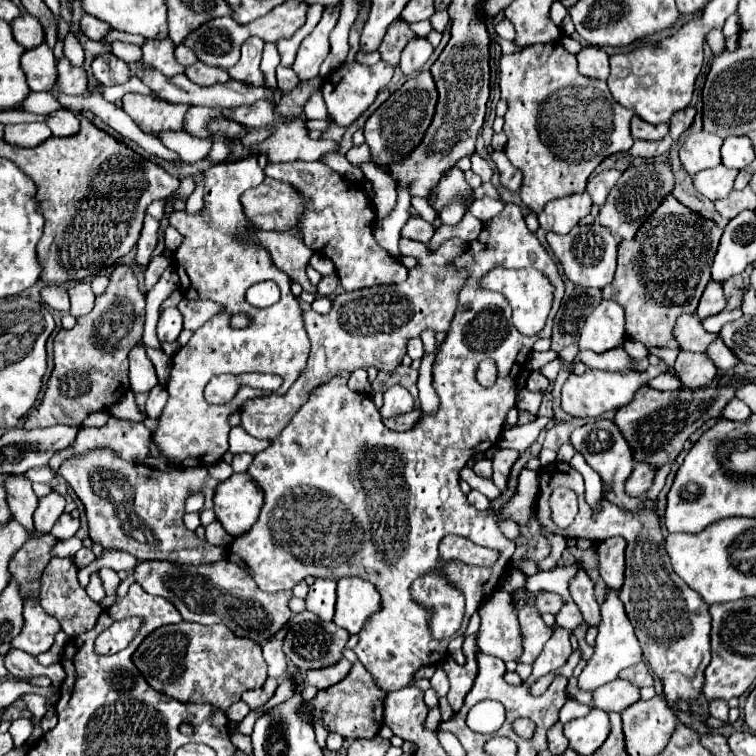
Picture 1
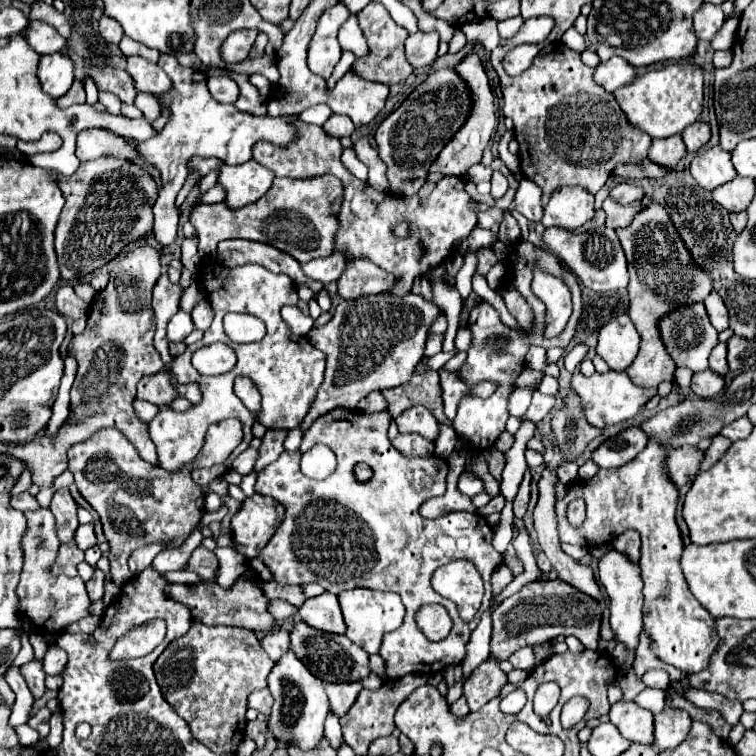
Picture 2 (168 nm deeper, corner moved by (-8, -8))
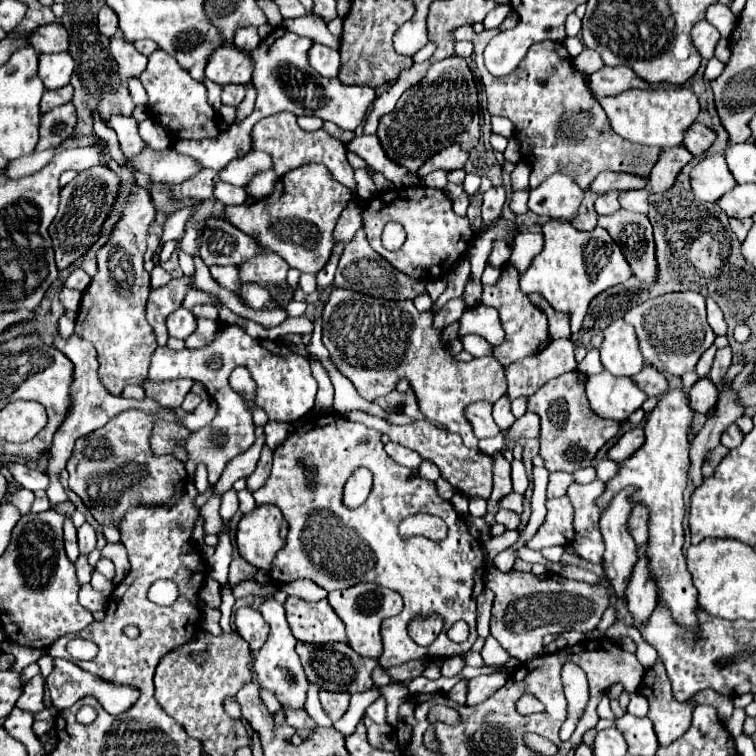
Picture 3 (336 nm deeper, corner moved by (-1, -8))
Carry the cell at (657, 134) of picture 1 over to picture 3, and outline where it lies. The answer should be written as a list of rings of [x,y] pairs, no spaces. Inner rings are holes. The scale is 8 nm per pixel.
[[[671,147],[667,151],[661,151],[659,161],[655,163],[651,177],[649,177],[649,187],[653,193],[663,193],[675,183],[679,171],[693,159],[693,155],[683,147]]]

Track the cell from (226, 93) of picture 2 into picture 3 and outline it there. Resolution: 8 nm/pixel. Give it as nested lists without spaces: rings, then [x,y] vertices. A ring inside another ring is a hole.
[[[225,85],[221,99],[223,99],[223,105],[237,107],[245,99],[245,87],[243,85]]]

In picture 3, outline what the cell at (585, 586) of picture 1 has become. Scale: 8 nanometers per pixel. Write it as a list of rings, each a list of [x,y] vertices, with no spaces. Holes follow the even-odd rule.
[[[581,371],[563,373],[547,381],[535,395],[529,397],[529,411],[541,417],[541,457],[549,471],[577,471],[589,467],[597,451],[617,435],[621,423],[599,419],[587,403],[585,395],[587,375]]]

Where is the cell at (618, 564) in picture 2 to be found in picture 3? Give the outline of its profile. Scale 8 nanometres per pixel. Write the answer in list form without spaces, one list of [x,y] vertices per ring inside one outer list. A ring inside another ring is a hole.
[[[625,487],[625,491],[619,491],[611,503],[605,507],[605,511],[601,513],[601,533],[605,539],[605,557],[603,557],[603,571],[605,571],[605,579],[611,585],[615,597],[623,597],[625,595],[625,587],[627,587],[627,577],[637,561],[637,545],[631,539],[631,533],[627,531],[627,519],[631,515],[633,503],[631,503],[631,495],[635,493],[635,487]]]

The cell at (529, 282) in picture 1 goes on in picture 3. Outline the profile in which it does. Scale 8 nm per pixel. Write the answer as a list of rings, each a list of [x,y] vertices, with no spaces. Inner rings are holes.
[[[547,221],[543,225],[545,247],[533,259],[519,285],[523,293],[541,293],[557,312],[567,313],[573,327],[581,327],[587,307],[601,291],[625,283],[633,273],[619,245],[601,227],[593,231],[577,231],[569,221]]]

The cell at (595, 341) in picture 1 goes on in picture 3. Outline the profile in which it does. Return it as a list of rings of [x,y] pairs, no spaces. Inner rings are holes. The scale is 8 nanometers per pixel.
[[[623,319],[611,323],[603,331],[601,363],[615,377],[637,375],[645,367],[645,359],[639,351],[639,341],[635,329]]]

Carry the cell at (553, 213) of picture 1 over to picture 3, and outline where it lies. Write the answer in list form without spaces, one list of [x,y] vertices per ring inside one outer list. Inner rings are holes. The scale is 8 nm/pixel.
[[[555,173],[537,189],[531,189],[529,209],[551,219],[571,221],[583,201],[583,189],[567,175]]]

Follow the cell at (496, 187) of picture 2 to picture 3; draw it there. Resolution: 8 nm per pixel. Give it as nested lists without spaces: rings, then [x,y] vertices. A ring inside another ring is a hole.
[[[491,187],[485,195],[483,195],[483,205],[481,205],[481,213],[483,213],[483,221],[489,223],[491,219],[495,219],[497,215],[501,215],[501,207],[505,203],[507,195],[503,187]]]

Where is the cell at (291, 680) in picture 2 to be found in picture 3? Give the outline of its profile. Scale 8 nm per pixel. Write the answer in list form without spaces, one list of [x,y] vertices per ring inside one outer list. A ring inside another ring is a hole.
[[[269,597],[269,599],[263,601],[259,611],[261,611],[263,619],[271,625],[271,633],[267,637],[267,643],[259,649],[259,653],[255,653],[255,671],[259,675],[259,685],[269,689],[271,693],[275,693],[279,703],[283,703],[287,707],[293,707],[293,709],[303,709],[309,681],[305,679],[299,655],[295,653],[295,643],[297,641],[291,635],[291,629],[287,627],[283,605],[277,603],[273,597]]]

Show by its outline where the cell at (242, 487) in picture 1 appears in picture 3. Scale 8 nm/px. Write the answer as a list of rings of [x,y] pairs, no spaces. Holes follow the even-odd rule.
[[[261,505],[253,513],[243,515],[237,527],[237,545],[239,553],[245,561],[255,565],[257,569],[269,569],[277,551],[283,547],[287,539],[287,521],[283,519],[283,513],[275,505]]]

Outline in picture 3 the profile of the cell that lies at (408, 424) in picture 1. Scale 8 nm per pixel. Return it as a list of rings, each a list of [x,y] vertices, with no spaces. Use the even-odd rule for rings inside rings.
[[[389,441],[389,443],[385,445],[385,451],[387,451],[387,455],[389,455],[393,461],[397,461],[399,465],[405,465],[405,467],[409,467],[409,469],[417,469],[419,463],[421,463],[421,457],[419,457],[415,451],[411,451],[411,449],[407,449],[407,447],[401,447],[401,445],[393,443],[393,441]]]

